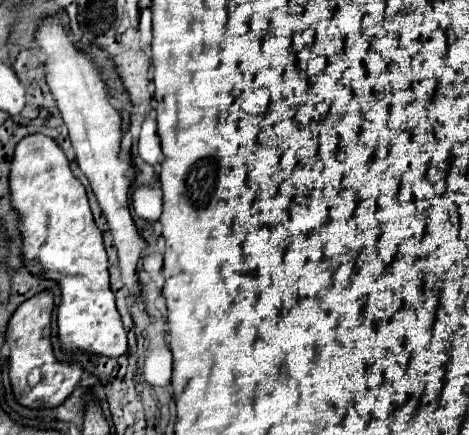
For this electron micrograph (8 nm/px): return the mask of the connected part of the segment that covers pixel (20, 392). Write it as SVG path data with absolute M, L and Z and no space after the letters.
M40 292L34 298L20 304L8 322L6 342L10 346L10 356L8 356L10 384L12 384L16 402L26 408L56 408L56 406L60 406L74 392L74 388L82 376L82 368L78 368L78 364L62 364L54 358L52 344L50 344L52 308L54 308L52 294Z

